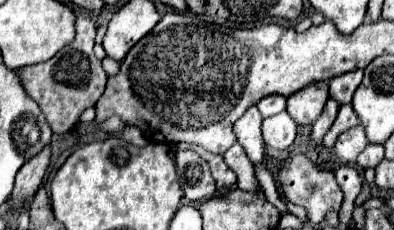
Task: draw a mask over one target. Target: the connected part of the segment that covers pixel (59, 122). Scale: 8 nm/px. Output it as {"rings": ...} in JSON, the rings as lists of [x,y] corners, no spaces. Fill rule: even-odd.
{"rings":[[[78,18],[76,20],[76,38],[70,44],[70,48],[64,48],[58,56],[54,56],[48,62],[26,66],[18,72],[26,92],[32,96],[32,100],[36,100],[36,104],[40,104],[48,124],[52,126],[52,130],[56,134],[68,132],[80,120],[80,114],[86,108],[96,104],[96,100],[102,96],[102,92],[106,88],[108,76],[102,70],[102,64],[94,56],[94,50],[92,50],[94,34],[96,34],[94,22],[90,18]]]}

